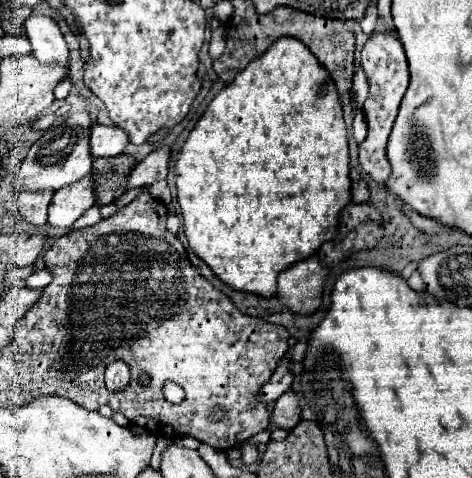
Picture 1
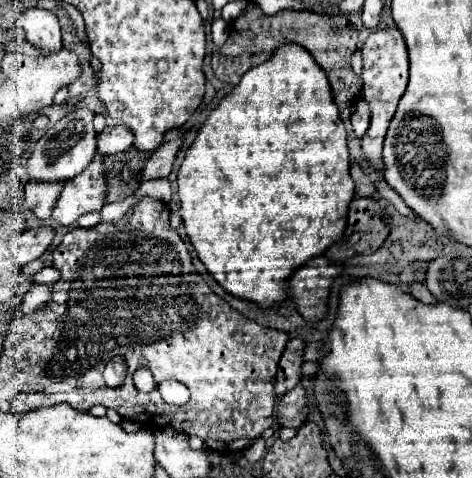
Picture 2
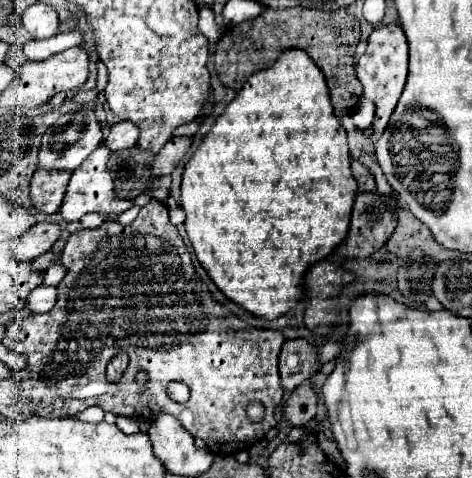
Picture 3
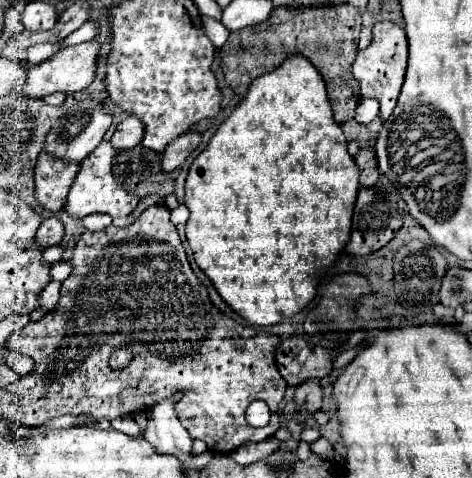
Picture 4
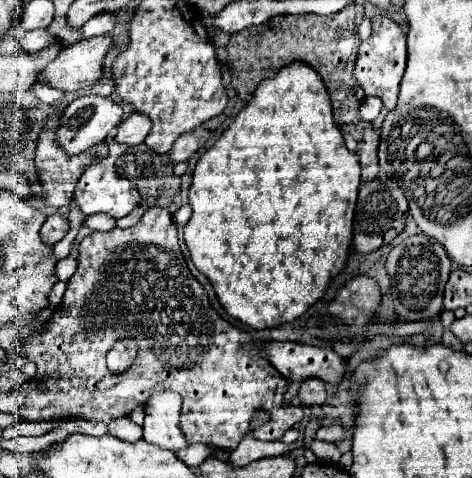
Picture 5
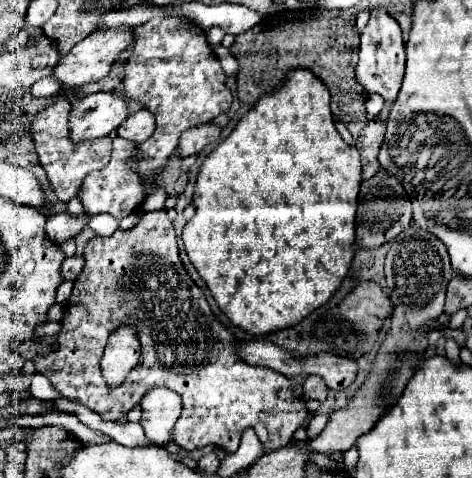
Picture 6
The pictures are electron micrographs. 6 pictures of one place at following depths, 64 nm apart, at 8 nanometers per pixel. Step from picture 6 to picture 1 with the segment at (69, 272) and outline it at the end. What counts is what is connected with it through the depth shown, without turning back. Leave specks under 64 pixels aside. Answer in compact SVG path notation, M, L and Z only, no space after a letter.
M44 268L44 270L36 270L28 280L26 280L26 286L28 288L44 288L52 282L52 274Z

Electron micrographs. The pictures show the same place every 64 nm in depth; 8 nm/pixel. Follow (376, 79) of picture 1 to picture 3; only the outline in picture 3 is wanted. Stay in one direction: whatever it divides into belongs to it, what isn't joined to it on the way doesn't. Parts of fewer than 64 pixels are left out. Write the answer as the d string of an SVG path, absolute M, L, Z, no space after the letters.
M378 24L368 38L366 52L360 56L356 64L356 76L364 88L364 96L376 102L374 132L370 134L372 142L376 142L382 136L406 84L406 74L408 74L408 42L402 28L398 24Z

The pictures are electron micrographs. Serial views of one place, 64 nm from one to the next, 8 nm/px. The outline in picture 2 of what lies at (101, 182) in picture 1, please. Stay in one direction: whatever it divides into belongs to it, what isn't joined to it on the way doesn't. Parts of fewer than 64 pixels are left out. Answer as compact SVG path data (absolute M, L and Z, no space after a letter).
M138 150L104 158L104 170L108 178L108 202L124 200L138 190L140 172L144 170L146 160L148 154L140 154Z

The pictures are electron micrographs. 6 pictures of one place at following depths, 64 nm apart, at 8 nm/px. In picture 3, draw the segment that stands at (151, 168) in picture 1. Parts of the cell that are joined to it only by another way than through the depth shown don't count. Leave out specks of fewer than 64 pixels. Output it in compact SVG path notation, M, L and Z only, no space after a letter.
M190 136L172 138L172 140L156 154L152 172L154 172L156 176L166 176L166 174L170 174L170 172L178 166L178 162L182 160L182 156L184 156L186 150L190 148L190 144L192 144L192 138L190 138Z

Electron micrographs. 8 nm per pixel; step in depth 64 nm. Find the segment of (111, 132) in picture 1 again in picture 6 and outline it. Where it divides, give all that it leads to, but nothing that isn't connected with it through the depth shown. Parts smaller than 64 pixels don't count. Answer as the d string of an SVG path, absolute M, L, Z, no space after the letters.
M146 108L128 116L122 126L118 128L118 136L126 138L126 140L132 140L136 144L142 144L144 140L148 140L152 136L152 132L156 130L156 122L154 122L154 116L152 112L148 112Z

